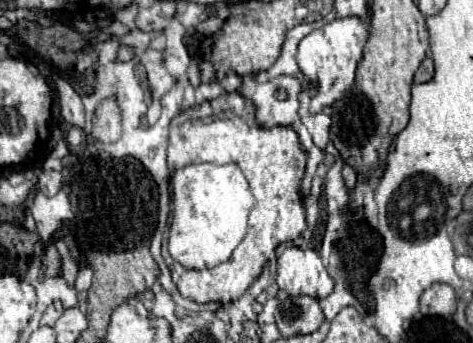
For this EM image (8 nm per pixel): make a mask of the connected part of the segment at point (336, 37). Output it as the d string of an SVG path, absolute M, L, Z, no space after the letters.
M357 17L337 19L321 29L311 31L297 49L297 63L307 77L307 81L317 83L317 95L311 99L309 113L317 115L325 105L333 105L341 99L347 89L351 89L355 81L355 67L359 57L363 57L363 45L367 41L367 21L359 21Z

